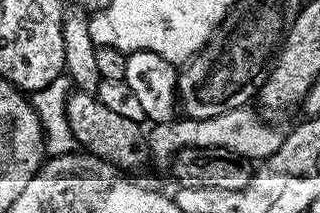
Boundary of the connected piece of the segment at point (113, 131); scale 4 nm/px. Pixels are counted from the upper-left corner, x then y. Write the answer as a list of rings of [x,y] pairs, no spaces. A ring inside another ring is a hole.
[[[74,91],[66,102],[66,114],[78,145],[88,155],[97,157],[106,165],[141,168],[151,160],[146,129],[141,124],[131,122],[131,118],[122,118],[119,114],[107,110],[107,106],[103,106],[103,102],[99,102],[94,93]]]

